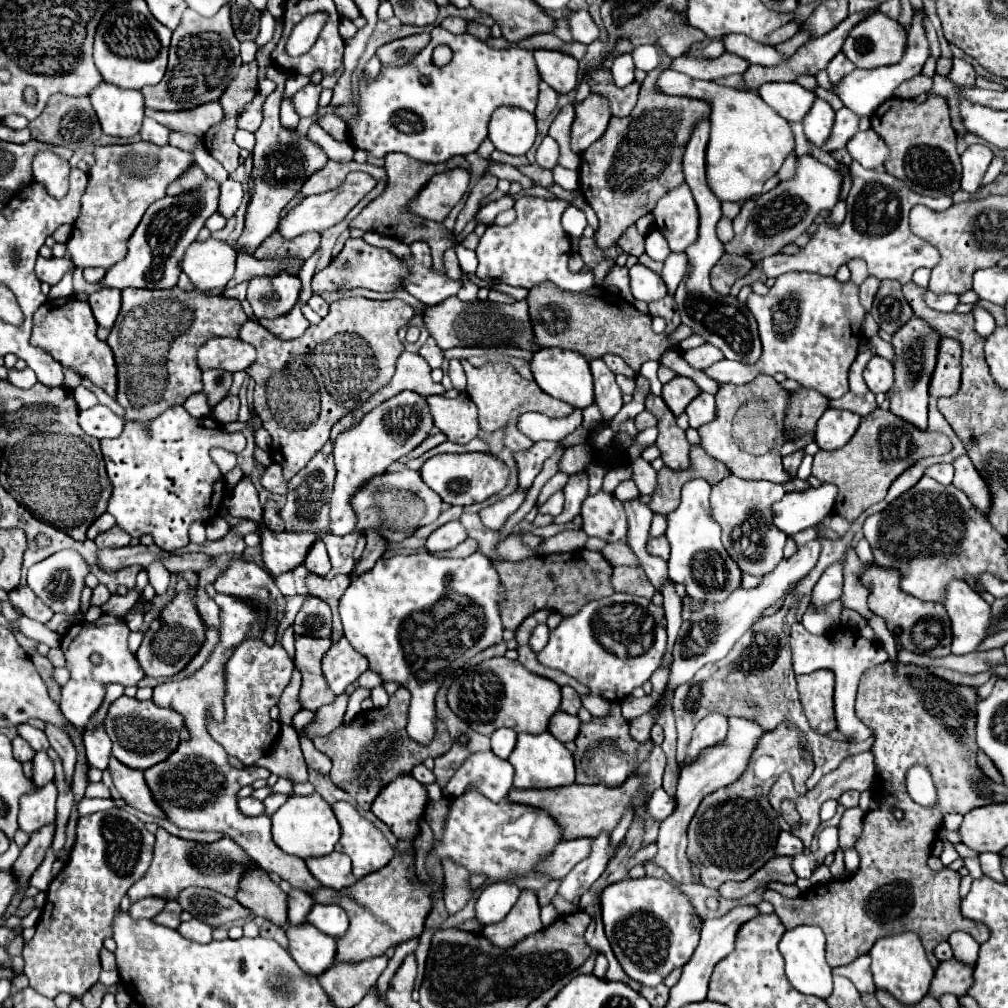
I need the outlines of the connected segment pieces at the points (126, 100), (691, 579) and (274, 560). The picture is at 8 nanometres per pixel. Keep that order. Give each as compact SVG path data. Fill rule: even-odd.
M102 81L90 93L90 101L106 135L132 137L140 131L144 119L144 99L140 91L114 87Z
M692 479L682 487L682 503L678 509L666 515L666 537L672 547L668 577L674 583L682 583L686 593L696 601L722 601L742 583L742 571L720 543L720 527L710 517L710 489L712 485L706 483L706 479Z
M262 523L260 529L262 529L262 561L272 577L280 577L282 573L294 571L298 565L302 565L310 547L318 539L318 531L272 533L264 529Z

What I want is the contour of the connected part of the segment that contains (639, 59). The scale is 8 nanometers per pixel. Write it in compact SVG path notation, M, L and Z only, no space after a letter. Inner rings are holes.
M642 45L642 47L636 47L632 51L632 57L634 57L634 65L638 69L644 69L646 73L652 71L652 69L668 69L670 63L672 63L672 57L658 51L654 45Z

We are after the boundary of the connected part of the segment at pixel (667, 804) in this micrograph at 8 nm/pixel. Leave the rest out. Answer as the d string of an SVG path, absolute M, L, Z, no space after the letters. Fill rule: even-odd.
M656 789L652 799L646 803L646 809L654 819L662 821L676 809L676 797L668 795L664 789Z

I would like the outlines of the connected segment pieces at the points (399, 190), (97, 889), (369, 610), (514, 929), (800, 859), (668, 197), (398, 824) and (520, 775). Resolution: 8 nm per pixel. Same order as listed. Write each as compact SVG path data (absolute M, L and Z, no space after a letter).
M390 153L386 155L386 173L388 173L388 187L384 189L384 193L372 201L352 223L350 223L350 229L362 229L364 233L366 231L376 231L376 233L384 233L388 237L401 237L403 243L411 245L415 241L426 241L430 243L430 249L432 249L432 261L434 261L434 267L444 273L444 263L442 263L442 253L446 249L450 249L454 245L454 233L452 231L446 231L442 227L442 223L434 223L434 221L428 221L428 219L422 219L414 213L408 211L408 205L410 201L418 195L418 191L422 191L422 187L434 177L434 173L446 173L446 171L452 171L454 167L464 167L466 171L470 169L470 163L464 159L463 156L454 156L454 159L446 161L446 163L436 163L436 165L428 165L428 163L420 163L408 155L400 155L400 153Z
M116 807L110 811L98 811L80 817L76 831L78 837L70 861L50 883L50 889L46 891L46 905L36 925L36 935L24 945L24 973L30 979L30 987L50 999L54 999L58 993L82 997L98 981L98 975L102 971L98 953L102 949L102 941L106 937L112 937L112 919L120 907L120 899L152 863L154 835L138 817L130 815L126 809Z
M476 551L470 557L464 559L436 559L430 553L412 553L412 555L394 555L394 557L382 557L376 561L374 569L366 571L362 577L354 579L350 583L350 587L346 589L346 593L340 599L340 619L344 625L344 637L350 641L350 645L362 653L368 661L370 661L370 669L380 673L384 681L398 681L402 687L406 687L412 693L412 703L410 703L410 717L408 717L408 735L412 739L416 739L418 743L430 743L434 737L434 697L438 687L442 685L442 681L454 671L460 669L470 657L474 657L476 653L484 651L490 645L496 645L502 641L502 621L500 621L500 605L506 601L504 595L504 587L500 583L500 577L492 565L492 559L488 555L484 555L482 551Z
M524 889L520 893L520 899L524 899L524 905L516 903L516 907L500 923L486 925L482 929L484 937L488 941L492 941L494 945L506 949L506 947L512 947L518 941L522 941L524 937L542 929L540 905L538 905L536 891Z
M822 845L816 853L801 853L794 857L794 871L798 877L804 877L804 879L810 879L810 875L814 873L814 869L824 863L826 855L828 853L834 853L834 847L828 847L828 845Z
M688 183L670 189L652 211L658 229L672 251L686 251L698 239L698 207Z
M400 775L380 791L372 813L390 827L396 839L412 841L420 833L420 819L428 801L430 797L422 783L412 775Z
M548 731L540 733L540 735L520 733L516 747L510 753L508 761L516 769L516 773L514 773L514 787L516 789L552 789L552 787L564 787L564 785L574 783L572 753Z

